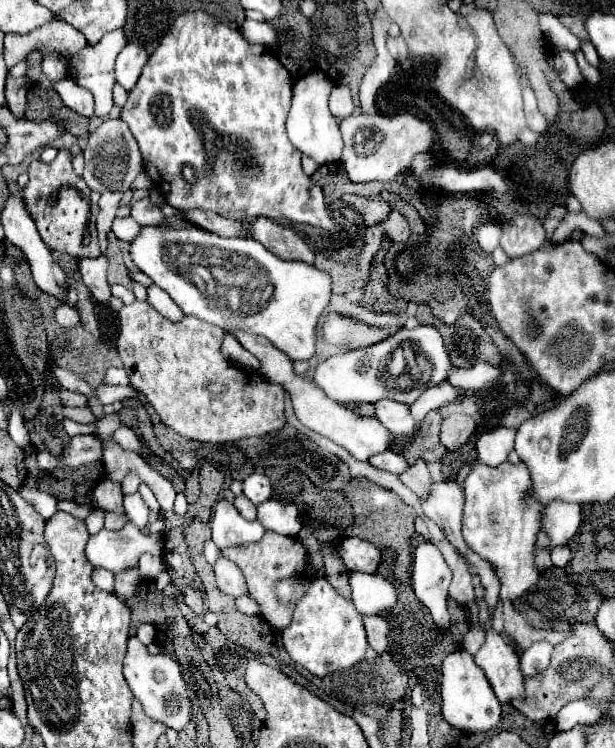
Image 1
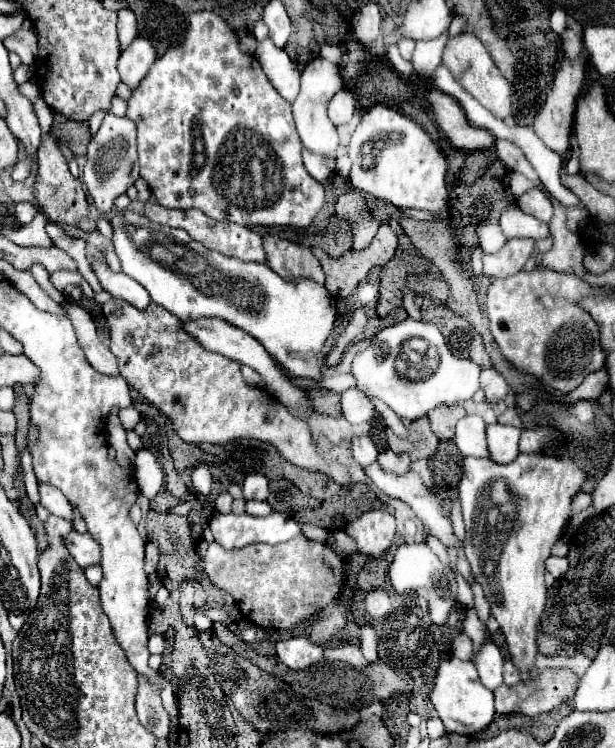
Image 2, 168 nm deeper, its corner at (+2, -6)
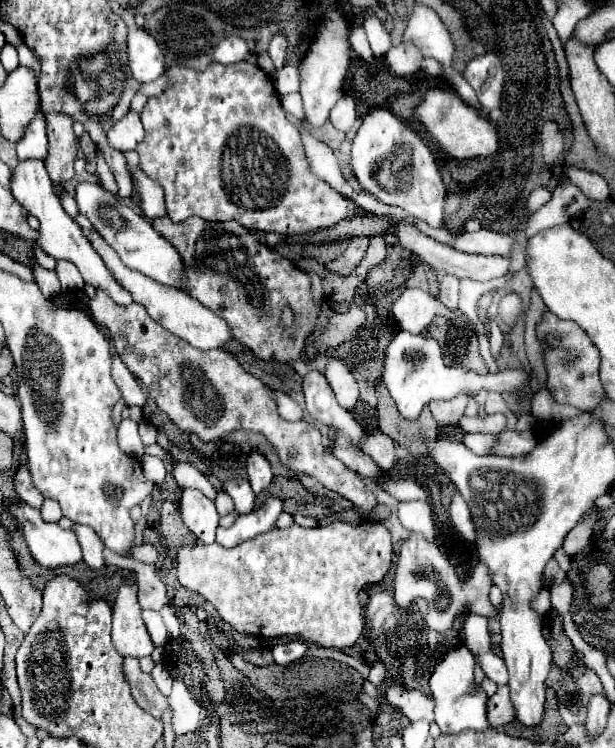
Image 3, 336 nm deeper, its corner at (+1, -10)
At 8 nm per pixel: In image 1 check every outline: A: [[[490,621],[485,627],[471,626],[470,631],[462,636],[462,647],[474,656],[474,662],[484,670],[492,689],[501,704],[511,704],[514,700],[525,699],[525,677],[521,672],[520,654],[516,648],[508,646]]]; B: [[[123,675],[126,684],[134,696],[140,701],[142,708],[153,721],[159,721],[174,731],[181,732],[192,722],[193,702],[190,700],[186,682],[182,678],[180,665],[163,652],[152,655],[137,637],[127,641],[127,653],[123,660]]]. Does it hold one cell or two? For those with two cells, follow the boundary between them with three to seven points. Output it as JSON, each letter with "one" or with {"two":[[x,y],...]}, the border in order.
{"A":{"two":[[483,627],[486,633],[485,639],[473,655]]},"B":"one"}

